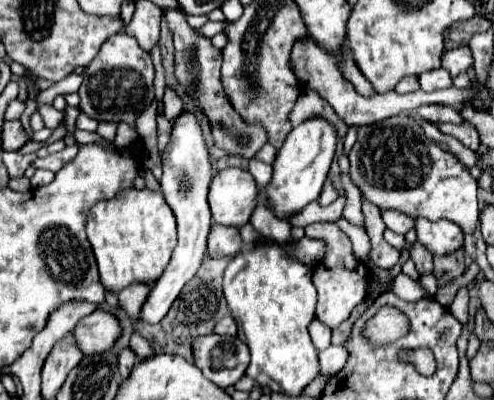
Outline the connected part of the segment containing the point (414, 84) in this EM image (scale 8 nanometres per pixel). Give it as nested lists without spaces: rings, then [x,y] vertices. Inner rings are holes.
[[[406,76],[396,84],[396,92],[400,92],[400,94],[408,94],[408,92],[416,92],[416,90],[420,90],[420,82],[416,76]]]

